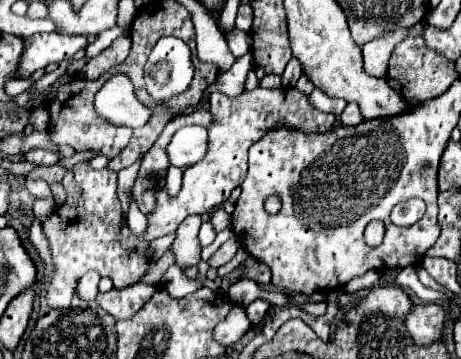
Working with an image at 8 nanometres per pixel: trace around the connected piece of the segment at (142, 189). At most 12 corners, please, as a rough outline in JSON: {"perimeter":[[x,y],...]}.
{"perimeter":[[210,112],[172,118],[144,154],[132,196],[146,216],[156,210],[156,190],[170,168],[166,146],[190,124],[206,126]]}

